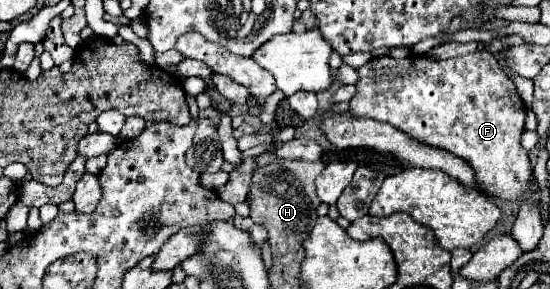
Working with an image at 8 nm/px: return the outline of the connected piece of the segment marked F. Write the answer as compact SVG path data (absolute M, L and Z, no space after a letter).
M478 50L466 56L454 58L454 66L442 68L440 60L432 56L408 56L402 60L380 56L376 60L366 62L358 68L360 80L356 82L356 94L350 100L348 114L354 118L374 118L378 122L388 122L398 130L410 134L416 140L422 140L430 146L440 146L460 158L464 158L480 178L480 186L486 194L494 194L500 198L516 198L530 188L532 168L526 150L520 144L520 136L524 132L526 108L522 98L516 104L516 86L512 78L500 68L494 54L486 50Z

